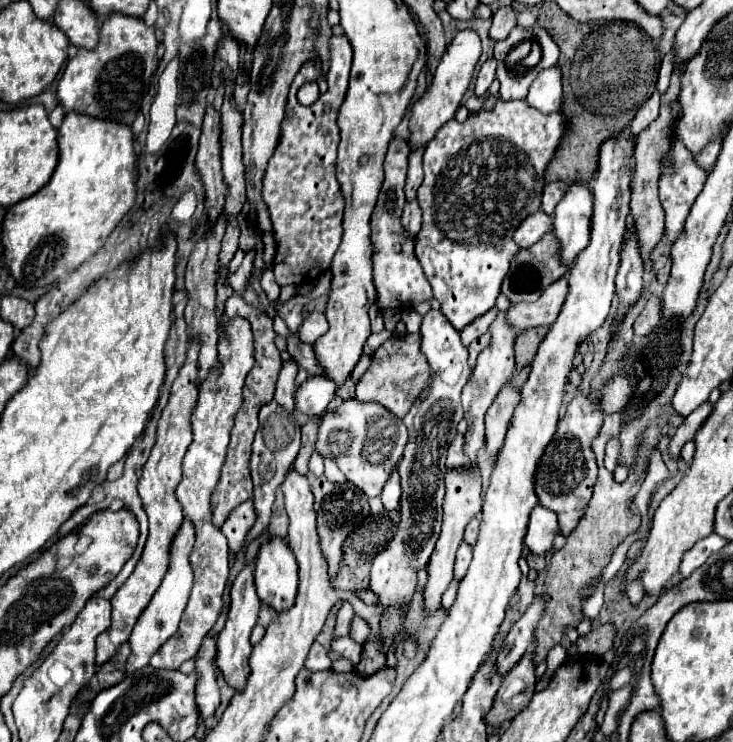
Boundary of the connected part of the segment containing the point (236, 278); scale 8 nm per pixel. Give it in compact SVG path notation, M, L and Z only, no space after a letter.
M247 252L243 262L241 262L241 266L235 272L227 274L227 282L225 284L233 290L233 294L243 296L243 292L247 290L249 276L251 276L251 270L253 270L253 258L255 258L255 252Z

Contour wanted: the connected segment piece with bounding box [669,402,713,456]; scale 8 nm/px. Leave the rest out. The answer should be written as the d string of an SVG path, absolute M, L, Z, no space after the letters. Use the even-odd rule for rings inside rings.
M705 402L703 406L695 408L695 410L693 410L685 420L683 420L683 424L677 428L675 436L671 438L671 446L669 446L671 456L679 456L683 444L685 444L687 440L693 440L693 438L695 438L697 430L701 428L701 424L709 418L711 410L713 410L713 404L711 404L711 402Z

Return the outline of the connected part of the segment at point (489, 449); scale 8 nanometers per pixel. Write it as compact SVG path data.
M509 384L503 386L491 408L485 416L485 452L493 458L499 456L499 450L503 446L505 432L509 428L511 416L515 406L519 404L519 390L511 388Z

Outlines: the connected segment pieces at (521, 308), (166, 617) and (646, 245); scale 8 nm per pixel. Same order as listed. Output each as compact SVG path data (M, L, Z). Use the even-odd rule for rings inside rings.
M561 278L553 282L535 302L517 302L507 312L507 322L515 326L515 332L523 332L527 328L551 326L557 318L563 300L567 296L567 280Z
M185 518L179 532L173 538L173 544L171 544L169 570L167 570L161 586L153 594L149 606L143 610L143 614L139 616L139 620L137 620L133 632L131 632L131 638L129 638L131 656L129 656L127 666L125 666L127 672L135 672L135 670L141 670L143 666L147 666L151 656L175 634L179 620L181 620L181 614L183 614L187 600L189 600L191 584L193 584L193 570L191 570L191 564L189 564L189 554L193 550L193 542L195 542L195 530L193 530L191 522Z
M679 66L679 70L673 70L671 74L671 84L665 92L665 96L661 98L661 110L659 110L659 118L655 122L651 122L641 134L637 134L635 138L635 164L631 168L631 218L639 218L639 254L643 256L643 262L649 264L651 260L651 252L655 250L657 242L663 238L663 218L665 212L659 206L659 194L657 194L657 180L659 180L659 160L663 160L665 152L671 146L673 140L673 116L671 116L671 102L677 102L679 98L679 86L681 86L681 78L685 74L685 66Z

